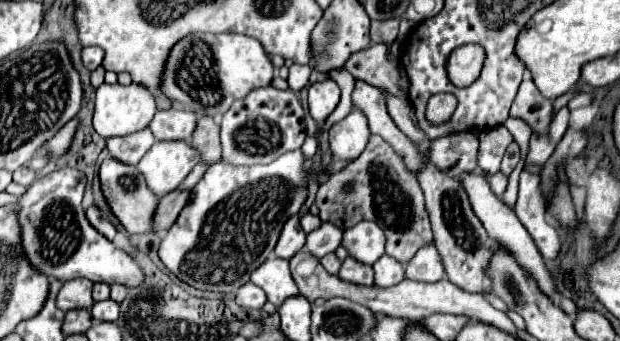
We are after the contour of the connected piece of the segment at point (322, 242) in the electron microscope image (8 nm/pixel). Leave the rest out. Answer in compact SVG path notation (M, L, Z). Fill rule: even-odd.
M322 222L322 226L318 230L308 234L306 248L312 256L324 258L326 254L334 252L340 246L340 242L342 242L342 230L330 222Z

